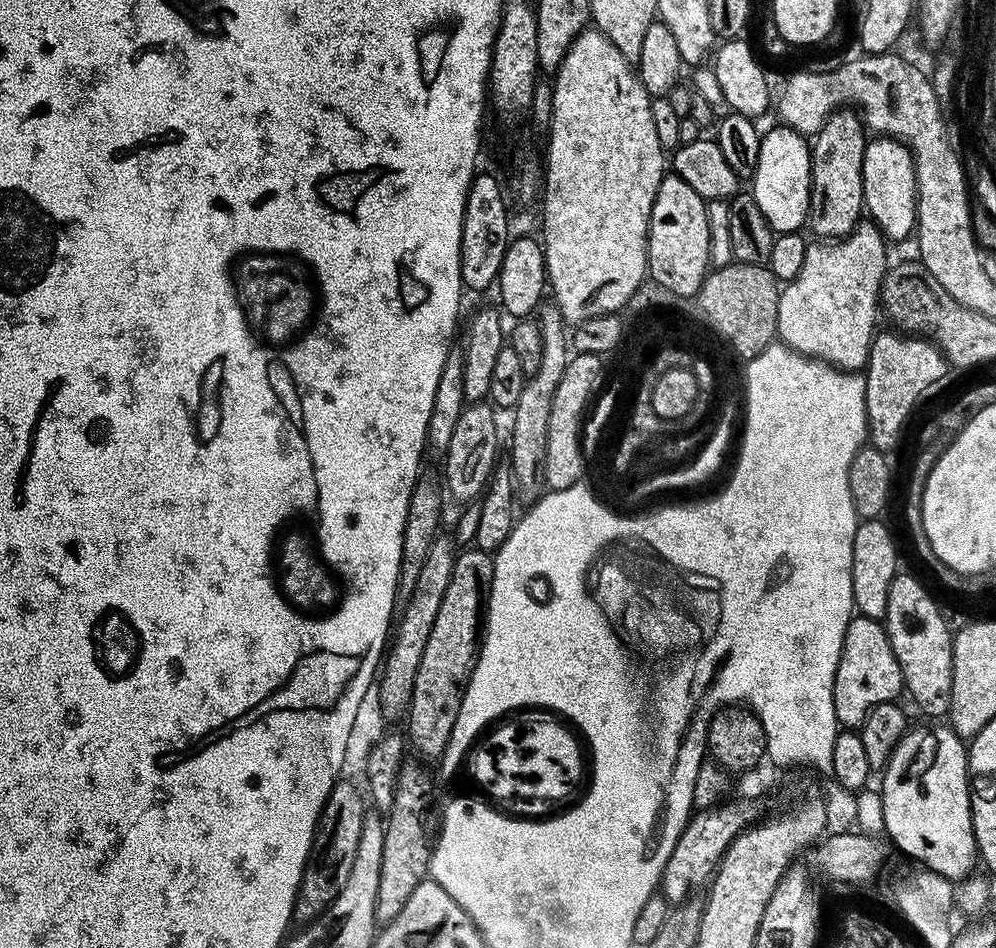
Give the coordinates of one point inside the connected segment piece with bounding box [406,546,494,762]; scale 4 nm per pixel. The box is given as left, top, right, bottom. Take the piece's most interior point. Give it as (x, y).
(448, 663)

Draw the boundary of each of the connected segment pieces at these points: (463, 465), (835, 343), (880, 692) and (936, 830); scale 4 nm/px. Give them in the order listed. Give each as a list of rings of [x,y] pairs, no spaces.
[[[472,402],[465,407],[462,418],[458,418],[458,426],[454,426],[454,434],[450,434],[450,442],[443,453],[444,476],[448,479],[446,492],[449,497],[452,495],[456,500],[475,501],[487,488],[498,463],[495,414],[491,403]]]
[[[861,222],[843,237],[839,242],[815,242],[809,243],[806,250],[806,262],[802,266],[802,270],[798,274],[798,278],[791,281],[780,293],[780,305],[778,306],[778,318],[776,319],[776,330],[779,339],[788,347],[796,349],[798,352],[804,353],[806,356],[813,357],[817,360],[825,361],[841,370],[860,370],[867,365],[868,351],[872,349],[874,339],[874,331],[872,332],[872,323],[876,320],[876,312],[878,316],[878,301],[880,300],[881,285],[884,283],[886,269],[888,264],[888,248],[886,237],[875,224],[871,222]]]
[[[853,615],[848,624],[838,670],[834,674],[834,714],[837,725],[844,730],[856,730],[879,704],[891,704],[899,692],[905,691],[902,670],[890,646],[888,629],[869,616]]]
[[[950,726],[944,728],[912,728],[909,727],[905,731],[903,737],[896,743],[896,747],[888,755],[888,762],[882,769],[884,781],[878,784],[878,791],[881,794],[882,814],[884,815],[884,829],[887,839],[893,845],[897,844],[906,855],[912,860],[917,860],[918,865],[923,866],[927,871],[936,872],[951,882],[960,882],[967,877],[973,875],[972,867],[978,864],[978,853],[976,851],[976,839],[974,838],[974,830],[972,829],[972,789],[970,787],[970,777],[968,775],[968,749],[965,741]]]

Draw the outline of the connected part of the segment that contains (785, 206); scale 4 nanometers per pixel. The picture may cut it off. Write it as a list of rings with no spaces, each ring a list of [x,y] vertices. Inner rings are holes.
[[[775,127],[761,135],[758,166],[750,181],[750,191],[773,233],[800,232],[808,219],[812,193],[810,144],[801,133],[790,127]]]

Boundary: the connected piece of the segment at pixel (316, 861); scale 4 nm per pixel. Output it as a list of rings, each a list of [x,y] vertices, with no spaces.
[[[345,780],[337,781],[331,794],[320,812],[316,832],[312,837],[311,850],[308,851],[307,862],[304,863],[303,878],[296,892],[293,919],[302,924],[312,923],[336,900],[343,886],[350,878],[351,867],[358,850],[361,838],[362,818],[366,811],[365,797],[359,793],[359,787]]]

